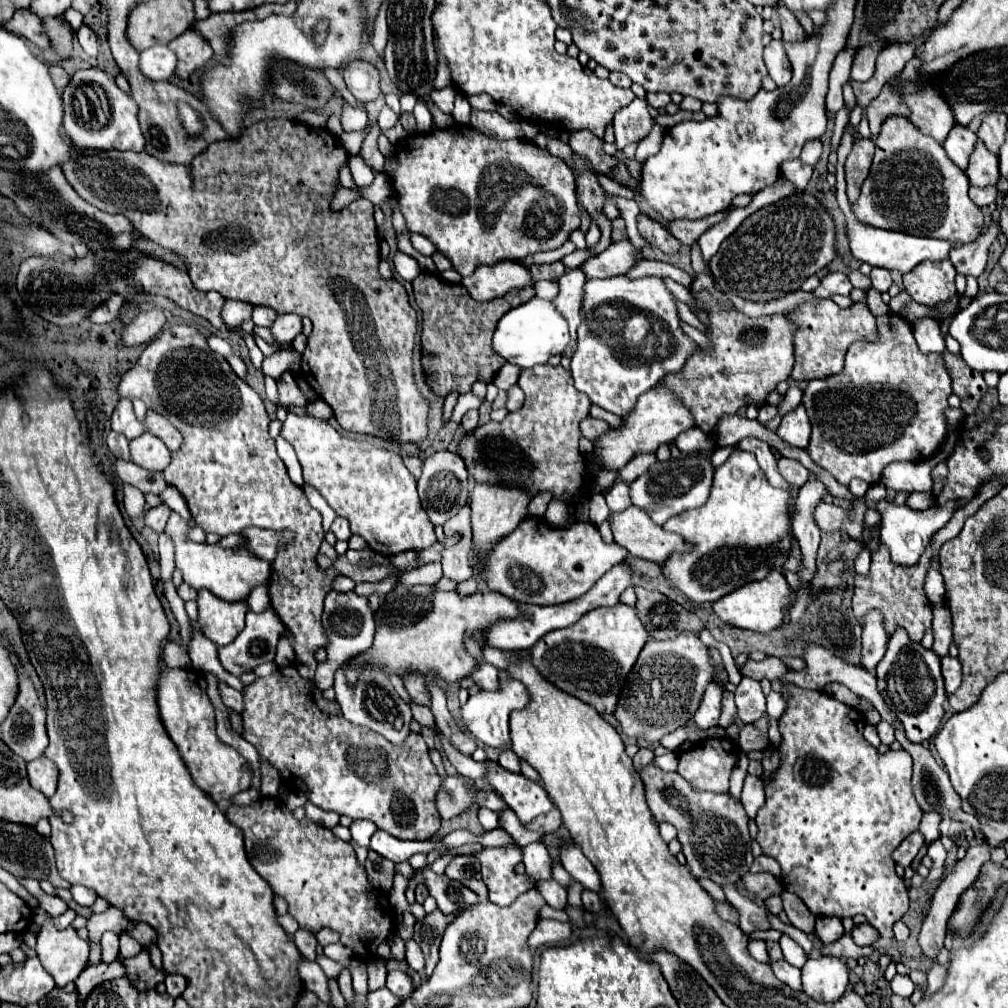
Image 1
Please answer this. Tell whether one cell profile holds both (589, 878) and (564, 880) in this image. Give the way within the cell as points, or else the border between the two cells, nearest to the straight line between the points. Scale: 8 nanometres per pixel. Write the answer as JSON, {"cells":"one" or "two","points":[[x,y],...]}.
{"cells":"two","points":[[557,857],[561,861],[561,864],[563,865],[564,869],[566,869],[566,871],[570,873],[572,879],[574,880]]}

